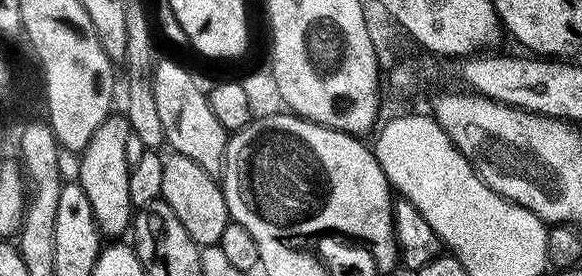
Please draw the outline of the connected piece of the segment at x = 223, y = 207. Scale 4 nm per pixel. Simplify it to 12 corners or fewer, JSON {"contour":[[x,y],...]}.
{"contour":[[192,158],[162,161],[161,200],[198,245],[232,223],[221,183]]}

